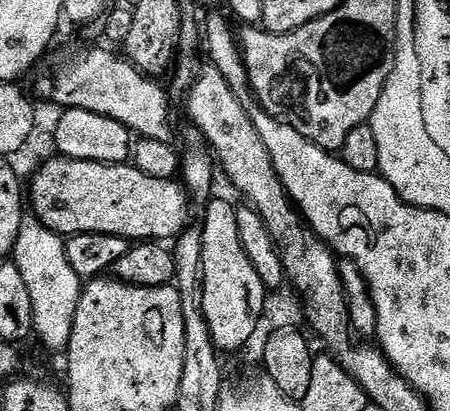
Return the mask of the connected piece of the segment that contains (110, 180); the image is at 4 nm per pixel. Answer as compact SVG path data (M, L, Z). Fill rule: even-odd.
M53 157L38 168L28 183L33 216L57 235L80 233L115 235L131 241L173 241L186 230L192 200L174 179L148 177L126 163L97 163Z

